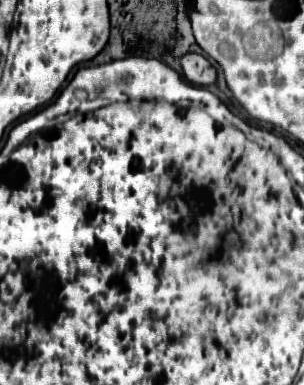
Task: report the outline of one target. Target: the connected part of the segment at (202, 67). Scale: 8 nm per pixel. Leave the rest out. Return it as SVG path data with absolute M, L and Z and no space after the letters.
M190 52L190 54L182 56L180 64L182 64L182 72L184 72L186 80L192 82L192 84L210 86L210 84L216 82L216 72L204 56Z

